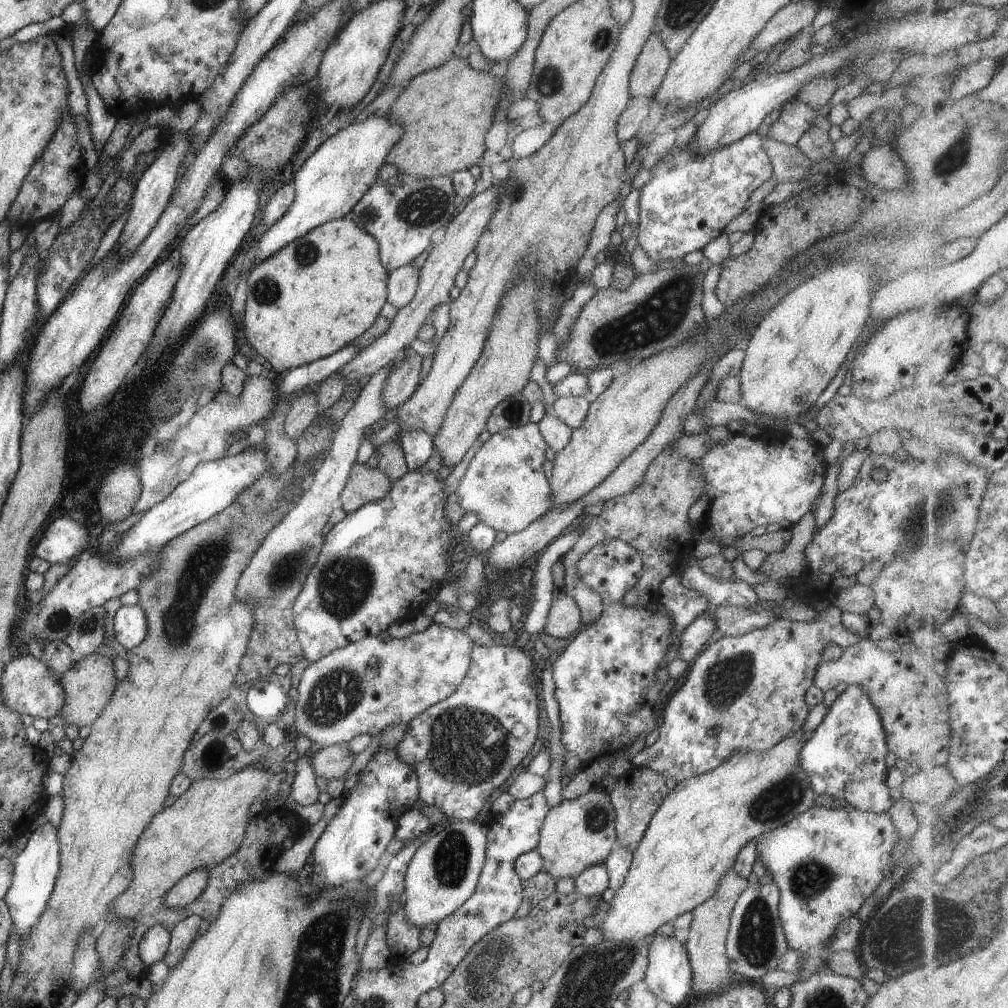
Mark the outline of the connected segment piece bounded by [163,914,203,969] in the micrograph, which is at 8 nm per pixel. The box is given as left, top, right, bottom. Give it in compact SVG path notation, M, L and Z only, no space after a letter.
M193 914L181 920L172 930L167 950L163 961L169 969L173 969L184 958L185 952L192 946L193 941L199 936L198 928L202 917Z

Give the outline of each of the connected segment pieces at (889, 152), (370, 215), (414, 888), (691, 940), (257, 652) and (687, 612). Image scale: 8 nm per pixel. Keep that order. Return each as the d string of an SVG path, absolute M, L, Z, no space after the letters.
M894 146L872 147L859 162L863 176L880 189L896 190L907 183L907 171Z
M400 174L372 185L364 193L364 196L360 197L360 200L350 210L347 217L376 238L380 247L381 263L388 272L392 272L398 267L410 265L415 258L418 258L432 244L430 236L438 228L446 227L453 219L452 216L456 214L457 197L450 176L424 178Z
M450 820L441 832L417 848L405 873L406 904L403 909L410 924L420 928L438 924L472 896L485 861L487 830L485 822Z
M732 868L721 878L716 892L713 892L708 900L699 904L692 911L693 920L683 934L691 969L693 970L691 990L695 995L698 995L698 998L700 996L716 995L738 980L729 965L726 941L734 905L740 893L744 892L748 885L748 881L737 875Z
M388 363L371 374L370 380L363 386L346 416L338 423L340 428L334 431L330 448L312 474L309 487L283 519L263 538L263 543L251 556L238 579L235 597L242 603L249 601L254 608L252 630L235 676L236 685L261 680L262 676L272 674L279 664L286 662L294 665L304 658L294 624L295 600L306 582L308 573L318 560L325 541L322 527L334 512L334 502L344 490L351 466L356 460L358 447L364 438L364 429L381 420L386 414L381 394L391 366L392 363Z
M670 575L660 583L659 591L661 596L657 602L669 609L675 622L669 641L671 645L680 632L709 608L710 602L704 594L687 589L678 577L672 578Z

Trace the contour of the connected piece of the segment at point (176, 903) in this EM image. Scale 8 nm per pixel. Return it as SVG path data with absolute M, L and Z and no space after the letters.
M210 868L194 869L185 874L164 896L164 903L169 909L182 908L196 900L206 888Z

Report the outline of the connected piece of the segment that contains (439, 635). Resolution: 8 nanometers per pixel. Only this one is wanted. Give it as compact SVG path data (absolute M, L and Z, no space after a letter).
M432 621L427 630L413 633L404 639L382 640L379 637L366 637L341 649L334 649L326 656L311 662L301 675L297 688L298 700L295 701L297 736L302 734L310 738L312 743L329 747L348 743L359 734L377 735L392 724L408 724L429 706L456 692L470 668L473 645L466 631L450 629Z

